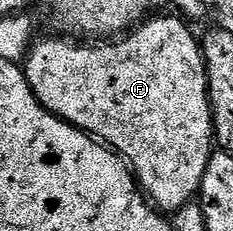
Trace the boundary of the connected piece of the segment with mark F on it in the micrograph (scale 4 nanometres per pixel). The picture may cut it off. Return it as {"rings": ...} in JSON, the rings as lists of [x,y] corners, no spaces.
{"rings":[[[151,16],[149,19],[143,21],[141,25],[129,30],[121,39],[114,39],[109,43],[79,43],[77,40],[71,39],[66,35],[46,37],[42,42],[39,40],[31,48],[24,61],[24,72],[26,81],[32,87],[36,99],[48,112],[54,117],[59,117],[62,121],[67,121],[69,125],[75,125],[83,133],[89,133],[91,137],[113,149],[119,157],[128,162],[141,192],[145,194],[150,204],[163,214],[172,215],[180,207],[184,207],[189,201],[193,201],[199,196],[202,188],[202,180],[204,179],[204,171],[208,167],[210,155],[215,148],[216,142],[214,140],[214,116],[210,110],[208,75],[206,74],[206,64],[204,63],[204,55],[202,54],[202,46],[199,38],[197,36],[194,38],[194,33],[190,30],[193,28],[181,16],[162,16]]]}

